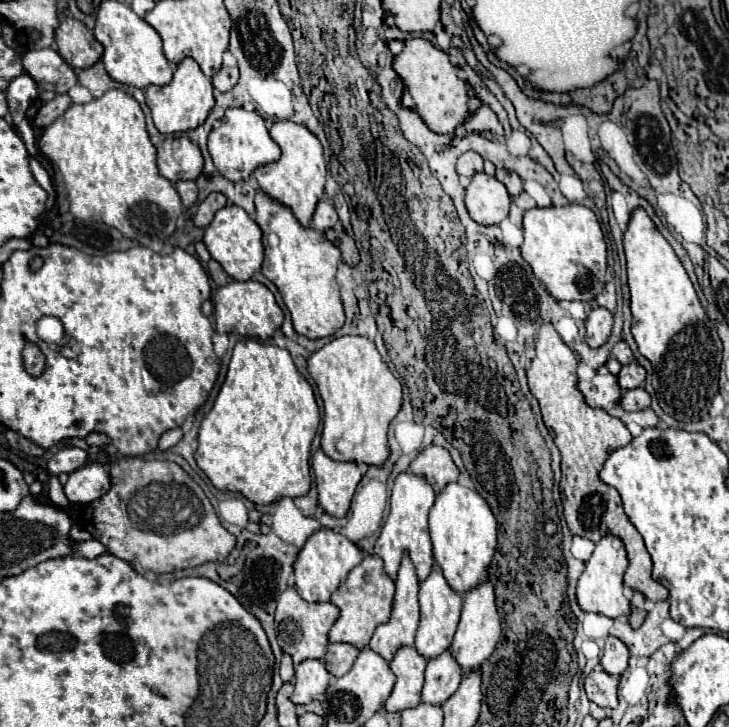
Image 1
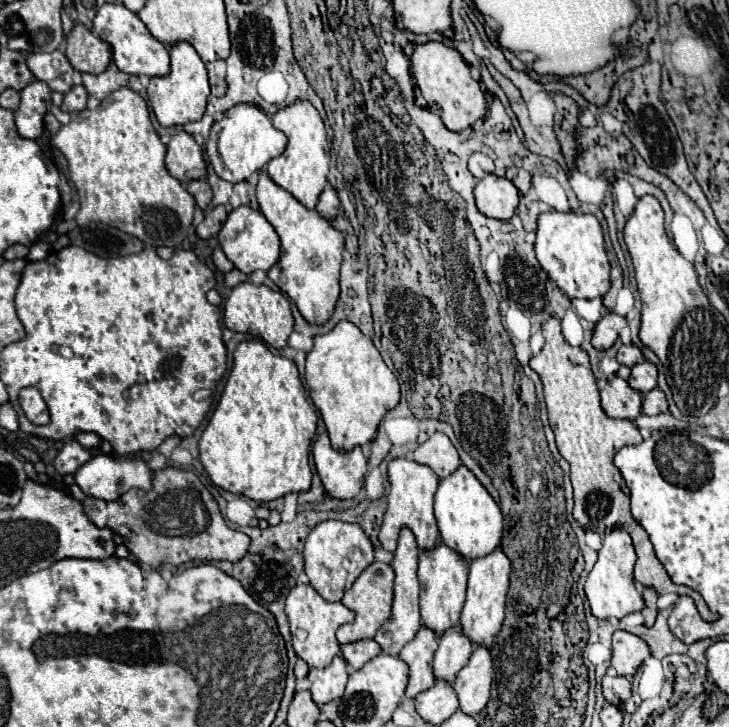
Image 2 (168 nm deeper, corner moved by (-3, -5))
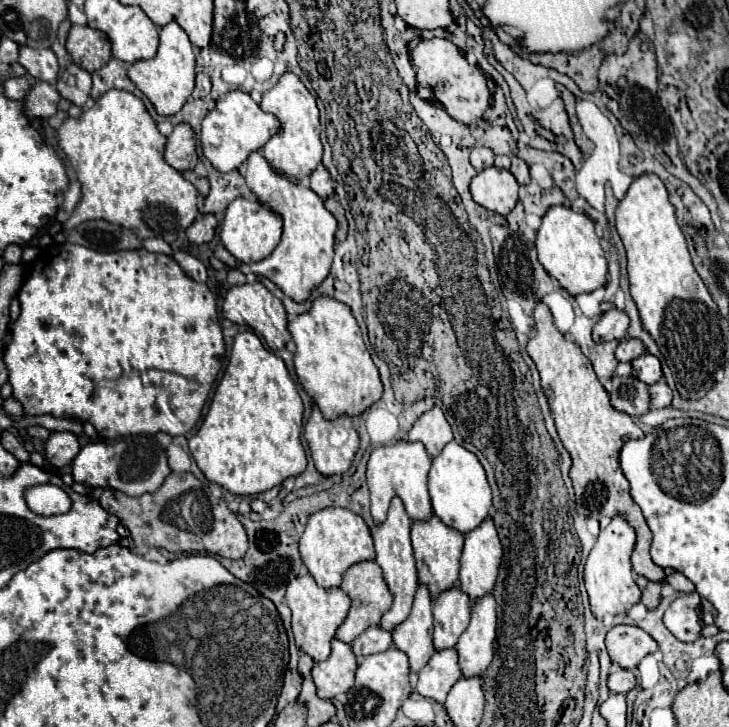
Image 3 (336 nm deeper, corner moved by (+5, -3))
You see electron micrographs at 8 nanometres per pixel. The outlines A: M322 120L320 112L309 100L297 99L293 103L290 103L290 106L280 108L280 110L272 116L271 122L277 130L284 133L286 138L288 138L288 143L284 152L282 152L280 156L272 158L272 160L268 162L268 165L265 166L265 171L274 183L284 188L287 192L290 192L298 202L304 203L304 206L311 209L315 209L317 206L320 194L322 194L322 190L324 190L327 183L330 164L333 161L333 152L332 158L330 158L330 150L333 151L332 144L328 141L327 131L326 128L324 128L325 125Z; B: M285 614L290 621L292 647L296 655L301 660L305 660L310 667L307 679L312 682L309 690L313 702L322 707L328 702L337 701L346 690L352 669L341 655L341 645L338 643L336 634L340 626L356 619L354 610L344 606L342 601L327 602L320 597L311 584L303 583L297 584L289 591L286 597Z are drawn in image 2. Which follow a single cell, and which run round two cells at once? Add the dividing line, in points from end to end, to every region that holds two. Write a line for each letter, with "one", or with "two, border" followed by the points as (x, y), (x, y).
A: one
B: two, border (340, 653), (325, 667), (310, 667)

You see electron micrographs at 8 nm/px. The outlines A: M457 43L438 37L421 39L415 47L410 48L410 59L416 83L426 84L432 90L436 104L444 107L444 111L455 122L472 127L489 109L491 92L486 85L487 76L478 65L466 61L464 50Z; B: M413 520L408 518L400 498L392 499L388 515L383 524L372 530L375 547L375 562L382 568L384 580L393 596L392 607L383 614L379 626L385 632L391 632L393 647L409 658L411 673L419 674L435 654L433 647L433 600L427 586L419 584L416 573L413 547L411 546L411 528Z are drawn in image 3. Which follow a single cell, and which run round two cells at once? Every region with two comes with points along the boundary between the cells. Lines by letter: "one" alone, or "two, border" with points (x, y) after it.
A: one
B: two, border (419, 584), (409, 613), (392, 632)

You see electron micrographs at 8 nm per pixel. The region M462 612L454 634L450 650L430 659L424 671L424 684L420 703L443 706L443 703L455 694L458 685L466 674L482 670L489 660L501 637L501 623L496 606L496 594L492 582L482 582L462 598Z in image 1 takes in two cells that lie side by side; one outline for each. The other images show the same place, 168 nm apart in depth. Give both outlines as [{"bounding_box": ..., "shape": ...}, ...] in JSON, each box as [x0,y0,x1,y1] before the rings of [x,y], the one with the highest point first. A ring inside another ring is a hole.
[{"bounding_box":[451,582,501,676],"shape":[[[482,582],[462,598],[462,612],[457,631],[451,643],[453,659],[461,666],[462,676],[474,670],[482,670],[483,664],[489,660],[501,637],[501,623],[496,606],[496,594],[492,582]]]},{"bounding_box":[420,650,462,706],"shape":[[[445,650],[426,665],[420,703],[443,706],[456,693],[462,678],[461,666],[453,659],[451,650]]]}]

